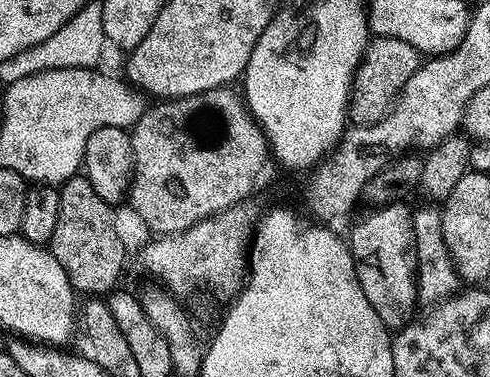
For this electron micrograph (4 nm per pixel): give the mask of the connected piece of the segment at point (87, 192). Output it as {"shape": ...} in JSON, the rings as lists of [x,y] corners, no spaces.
{"shape":[[[76,175],[65,181],[59,189],[59,223],[55,223],[55,235],[51,242],[51,251],[55,259],[67,271],[67,279],[78,294],[105,295],[118,288],[121,272],[125,269],[125,241],[117,230],[117,217],[114,206],[108,205],[95,192],[95,187],[83,175]]]}

